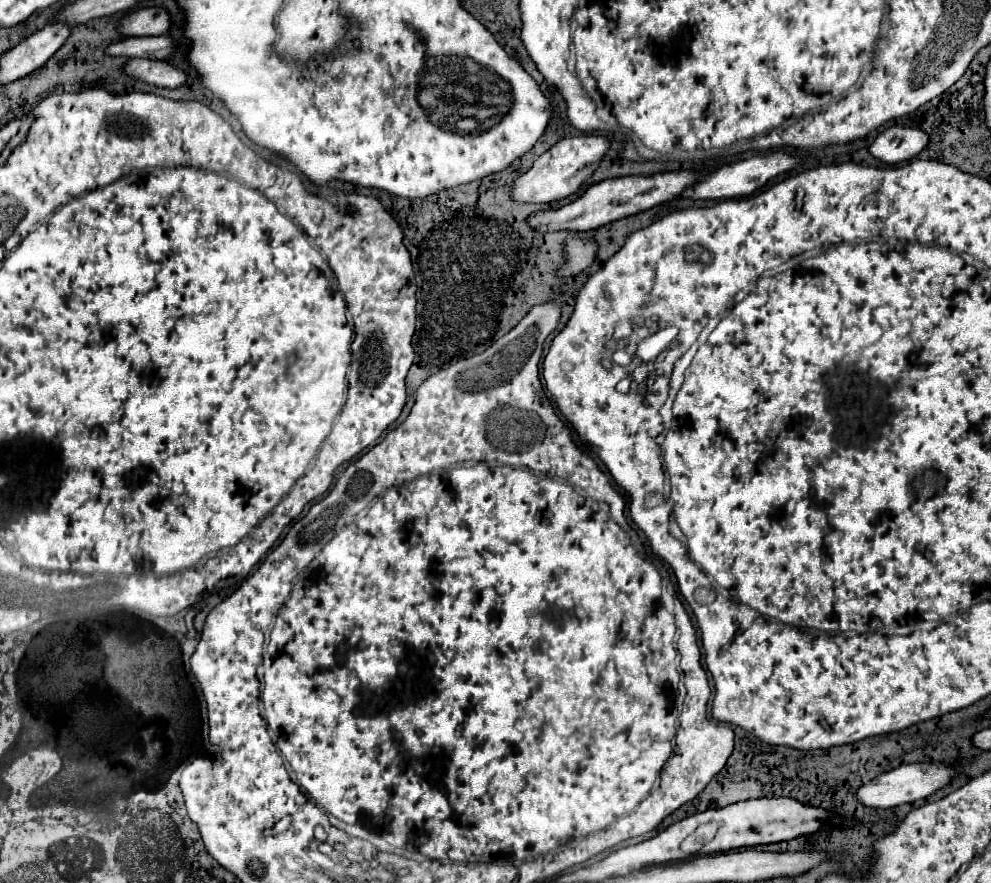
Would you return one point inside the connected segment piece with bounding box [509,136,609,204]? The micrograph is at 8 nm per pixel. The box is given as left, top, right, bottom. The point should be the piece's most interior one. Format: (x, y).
(558, 173)

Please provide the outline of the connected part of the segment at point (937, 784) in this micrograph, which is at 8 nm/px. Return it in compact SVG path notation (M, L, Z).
M907 764L907 766L899 766L895 770L879 774L871 782L857 788L855 798L859 804L863 804L867 808L895 808L895 806L901 806L907 802L927 798L935 790L949 784L951 778L955 776L955 772L957 772L957 768L947 766L947 764Z

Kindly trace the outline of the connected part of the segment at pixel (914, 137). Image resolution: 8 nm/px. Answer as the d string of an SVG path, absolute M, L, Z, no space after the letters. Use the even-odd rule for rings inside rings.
M891 126L875 138L869 152L885 164L899 164L917 156L927 146L927 140L929 136L917 128Z

